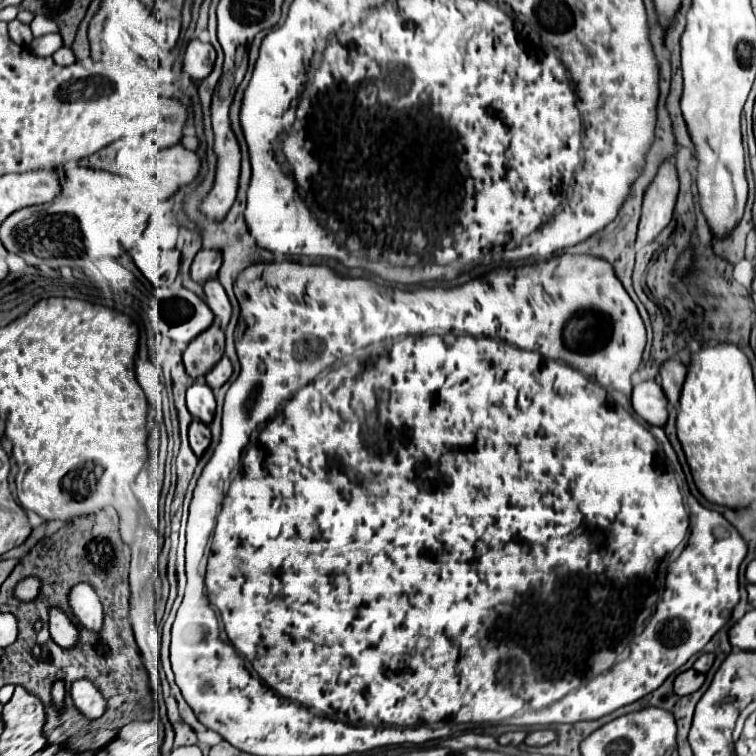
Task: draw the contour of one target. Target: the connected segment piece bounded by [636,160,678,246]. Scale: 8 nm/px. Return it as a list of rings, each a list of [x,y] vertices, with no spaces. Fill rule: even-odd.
[[[666,160],[654,182],[648,186],[642,206],[642,218],[638,224],[636,244],[650,244],[672,220],[672,210],[678,196],[678,176],[674,168],[674,160]]]

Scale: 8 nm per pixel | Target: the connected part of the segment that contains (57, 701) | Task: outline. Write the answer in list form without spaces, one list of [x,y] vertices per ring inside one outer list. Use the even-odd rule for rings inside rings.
[[[56,680],[54,686],[52,686],[52,700],[54,700],[54,706],[58,708],[60,714],[64,712],[64,694],[66,694],[64,686],[66,686],[64,680]]]

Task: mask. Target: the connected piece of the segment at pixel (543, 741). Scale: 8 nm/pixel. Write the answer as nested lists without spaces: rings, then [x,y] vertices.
[[[536,730],[530,732],[530,736],[524,740],[528,746],[546,746],[550,742],[554,742],[558,738],[558,734],[554,730]]]

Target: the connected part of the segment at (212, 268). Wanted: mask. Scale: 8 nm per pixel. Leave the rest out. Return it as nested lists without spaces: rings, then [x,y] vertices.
[[[200,250],[192,262],[192,268],[190,268],[190,276],[194,282],[200,282],[204,284],[206,280],[212,280],[216,278],[218,270],[220,270],[220,264],[222,264],[222,254],[216,252],[216,250]]]

